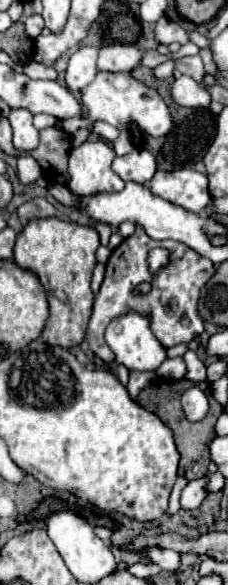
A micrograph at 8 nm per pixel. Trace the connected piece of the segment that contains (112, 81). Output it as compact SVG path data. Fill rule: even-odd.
M99 71L95 81L87 85L87 89L81 89L81 103L87 107L87 115L84 118L74 117L62 122L62 129L72 134L79 128L85 128L92 121L101 120L111 123L119 131L127 129L127 123L133 121L141 131L161 137L163 133L171 131L171 113L161 99L161 95L155 89L145 87L143 83L135 81L129 73L103 73Z

